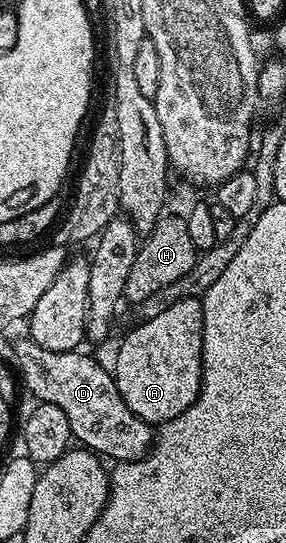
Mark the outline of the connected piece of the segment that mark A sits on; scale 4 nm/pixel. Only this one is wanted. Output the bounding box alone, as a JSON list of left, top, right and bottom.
[111,298,203,425]

